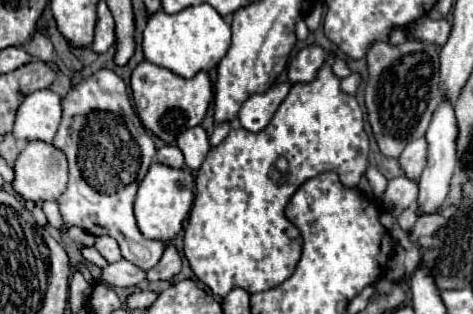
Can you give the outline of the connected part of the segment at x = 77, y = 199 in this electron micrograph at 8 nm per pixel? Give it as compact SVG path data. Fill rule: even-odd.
M99 70L73 86L61 100L63 120L53 146L69 160L69 184L57 204L63 216L61 232L79 226L93 236L111 236L119 242L123 258L141 270L153 268L165 242L147 240L135 224L135 192L155 160L155 144L135 114L125 82L111 70Z

